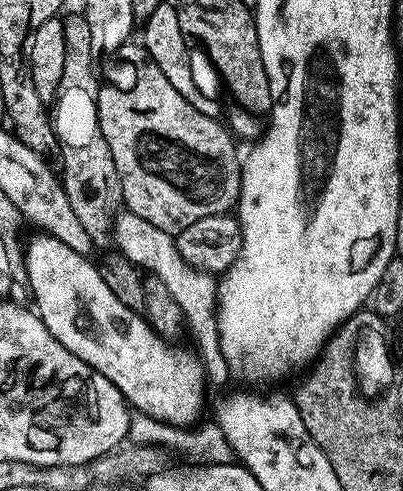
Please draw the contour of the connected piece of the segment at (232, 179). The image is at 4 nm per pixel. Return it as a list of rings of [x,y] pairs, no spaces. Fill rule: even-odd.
[[[129,41],[120,48],[118,55],[125,63],[139,65],[137,80],[134,81],[132,87],[126,89],[118,88],[113,85],[101,86],[96,91],[96,108],[98,109],[98,117],[96,122],[102,133],[102,137],[106,137],[106,145],[110,145],[110,153],[114,157],[114,165],[118,169],[118,177],[122,181],[122,193],[124,194],[124,207],[132,211],[138,217],[146,217],[146,221],[150,221],[150,225],[158,225],[158,229],[179,233],[182,229],[186,229],[190,225],[194,225],[194,221],[202,221],[202,217],[210,217],[211,215],[223,215],[231,212],[237,206],[240,198],[240,173],[242,170],[241,156],[236,156],[236,147],[232,144],[234,135],[231,130],[219,118],[202,113],[198,109],[194,109],[194,105],[190,105],[190,101],[186,101],[186,97],[182,97],[182,93],[178,93],[178,89],[174,89],[174,85],[170,85],[170,81],[166,81],[162,69],[158,69],[151,61],[145,61],[146,52],[143,46],[134,45],[135,42]]]

